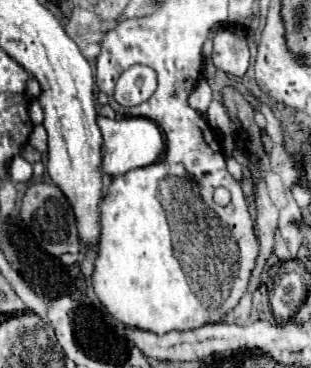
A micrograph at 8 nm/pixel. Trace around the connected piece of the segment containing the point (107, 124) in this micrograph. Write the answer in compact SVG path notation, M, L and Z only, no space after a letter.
M127 116L127 118L97 118L97 124L101 128L103 134L103 142L105 142L105 156L103 156L103 172L107 172L109 176L119 176L125 174L133 168L141 168L141 166L149 166L153 162L159 160L159 156L165 150L165 138L163 132L159 130L159 126L149 120L149 118L137 118L137 116Z

